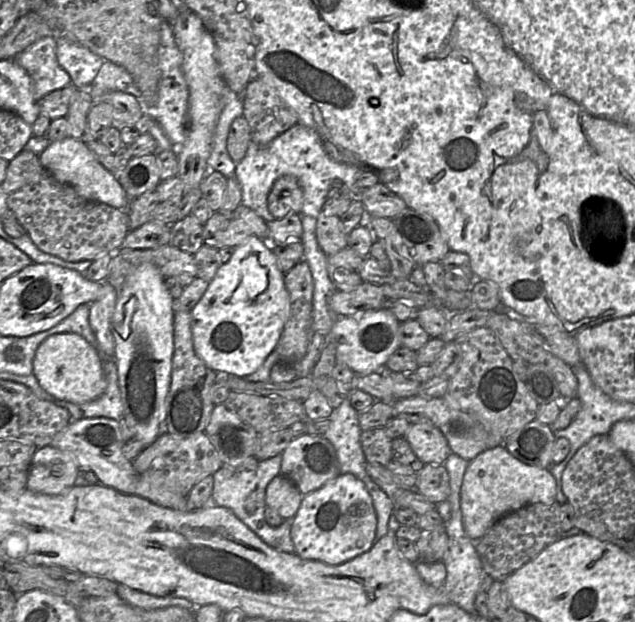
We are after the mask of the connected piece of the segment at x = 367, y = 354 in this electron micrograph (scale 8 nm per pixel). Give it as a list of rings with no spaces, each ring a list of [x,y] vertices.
[[[388,308],[337,317],[328,333],[328,340],[334,342],[336,347],[336,362],[342,361],[357,375],[385,369],[389,356],[401,347],[400,323]]]

